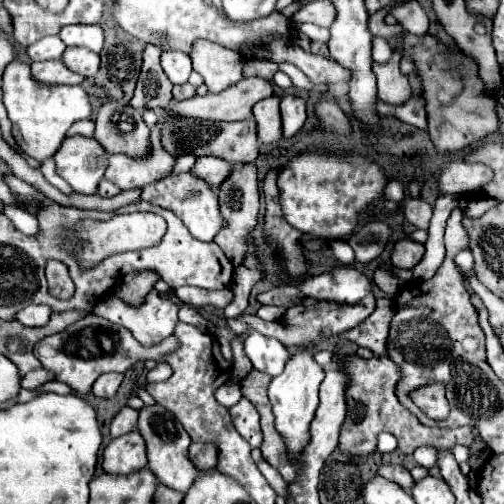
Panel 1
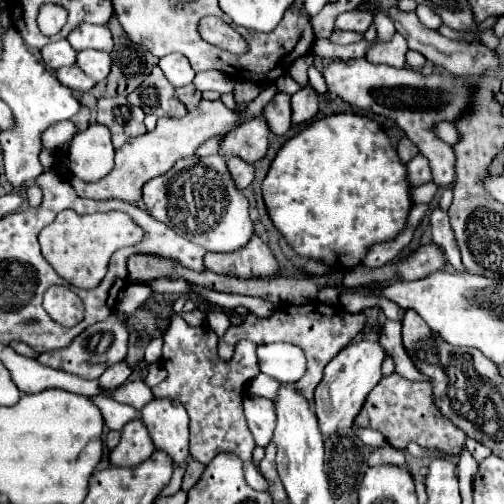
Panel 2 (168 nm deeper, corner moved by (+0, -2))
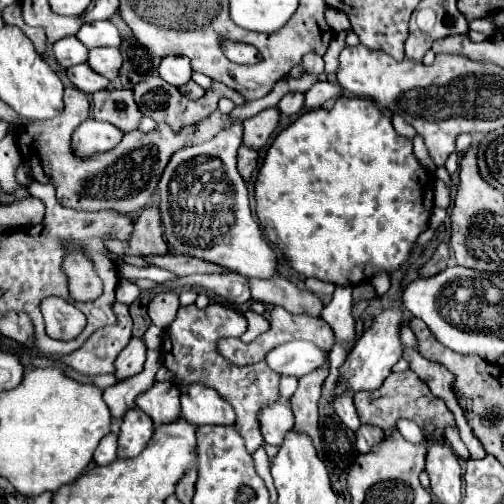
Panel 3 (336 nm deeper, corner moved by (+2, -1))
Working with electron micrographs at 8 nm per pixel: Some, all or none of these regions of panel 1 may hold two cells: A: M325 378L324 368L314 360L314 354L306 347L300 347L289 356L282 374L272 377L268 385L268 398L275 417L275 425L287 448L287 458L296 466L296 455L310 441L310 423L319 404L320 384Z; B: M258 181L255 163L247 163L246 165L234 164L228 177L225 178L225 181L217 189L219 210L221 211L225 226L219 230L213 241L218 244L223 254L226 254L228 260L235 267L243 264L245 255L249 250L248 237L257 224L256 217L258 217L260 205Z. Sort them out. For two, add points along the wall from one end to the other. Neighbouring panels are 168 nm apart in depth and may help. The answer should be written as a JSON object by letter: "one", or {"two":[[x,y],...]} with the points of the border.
{"A":"one","B":"one"}

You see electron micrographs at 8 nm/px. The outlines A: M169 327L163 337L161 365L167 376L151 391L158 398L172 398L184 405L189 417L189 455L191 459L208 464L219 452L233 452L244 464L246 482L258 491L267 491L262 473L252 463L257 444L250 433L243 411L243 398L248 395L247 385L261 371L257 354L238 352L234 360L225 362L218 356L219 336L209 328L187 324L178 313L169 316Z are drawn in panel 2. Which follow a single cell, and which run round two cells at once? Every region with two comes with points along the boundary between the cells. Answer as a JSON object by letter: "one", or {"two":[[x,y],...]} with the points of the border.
{"A":"one"}

